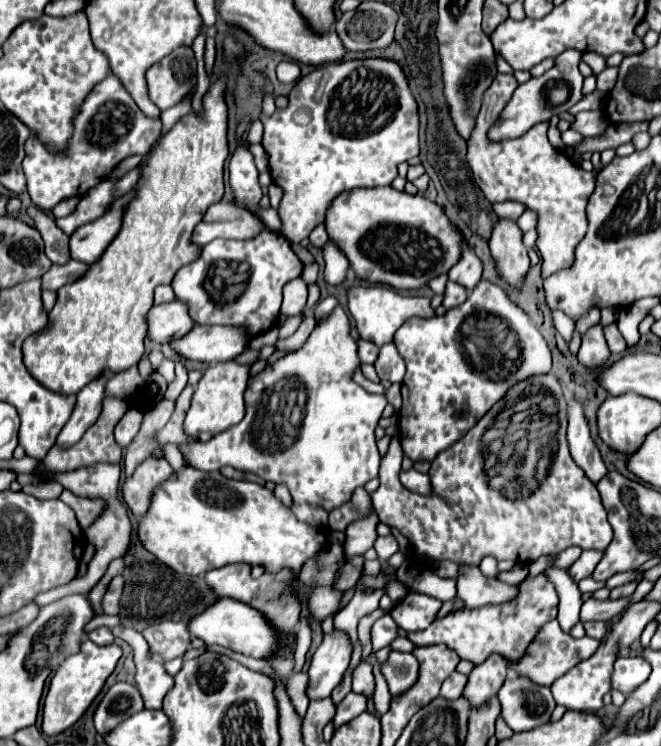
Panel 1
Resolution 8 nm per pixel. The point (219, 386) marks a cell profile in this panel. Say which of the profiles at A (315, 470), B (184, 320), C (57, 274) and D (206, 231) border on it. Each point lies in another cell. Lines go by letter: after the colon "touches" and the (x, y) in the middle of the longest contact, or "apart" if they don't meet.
A: touches (237, 422)
B: apart
C: apart
D: apart

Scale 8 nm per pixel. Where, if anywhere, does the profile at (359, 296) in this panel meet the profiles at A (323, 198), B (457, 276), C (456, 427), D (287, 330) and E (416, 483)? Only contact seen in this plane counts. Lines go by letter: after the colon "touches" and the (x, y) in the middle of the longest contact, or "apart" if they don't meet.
A: apart
B: apart
C: touches (407, 320)
D: apart
E: apart

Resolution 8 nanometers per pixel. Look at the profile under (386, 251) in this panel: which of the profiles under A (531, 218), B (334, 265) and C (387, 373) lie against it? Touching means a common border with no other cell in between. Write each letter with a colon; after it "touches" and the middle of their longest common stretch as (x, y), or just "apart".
A: apart
B: touches (341, 251)
C: apart

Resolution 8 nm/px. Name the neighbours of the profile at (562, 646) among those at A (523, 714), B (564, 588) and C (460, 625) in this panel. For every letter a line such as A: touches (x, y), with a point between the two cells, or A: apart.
A: touches (531, 680)
B: touches (563, 630)
C: touches (530, 643)

